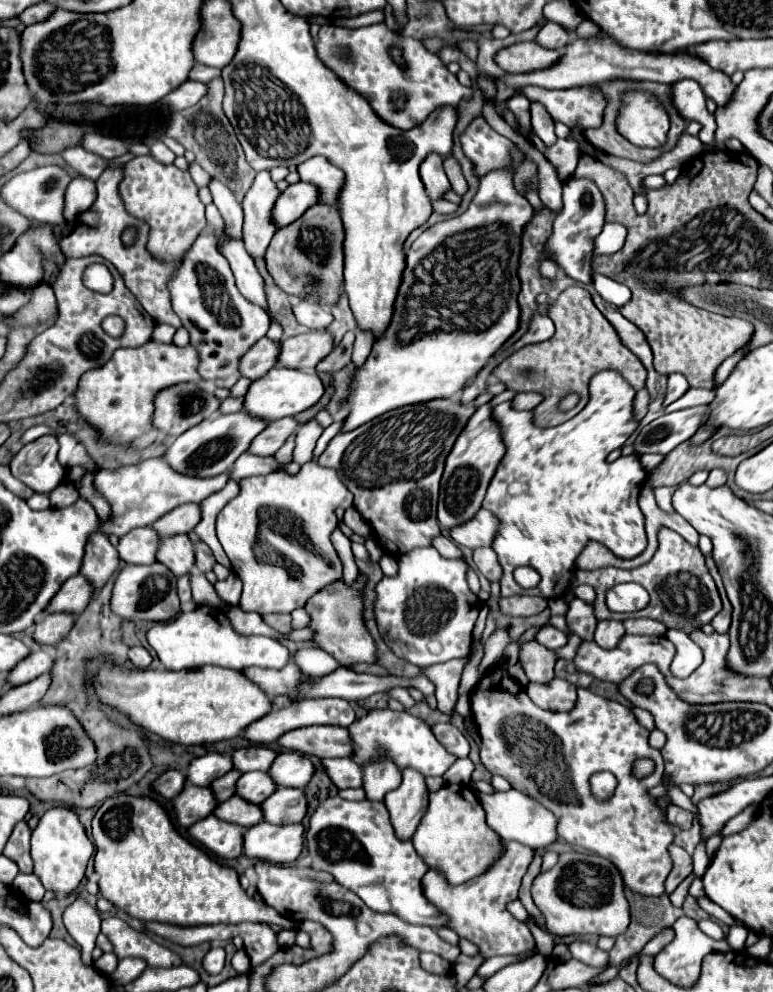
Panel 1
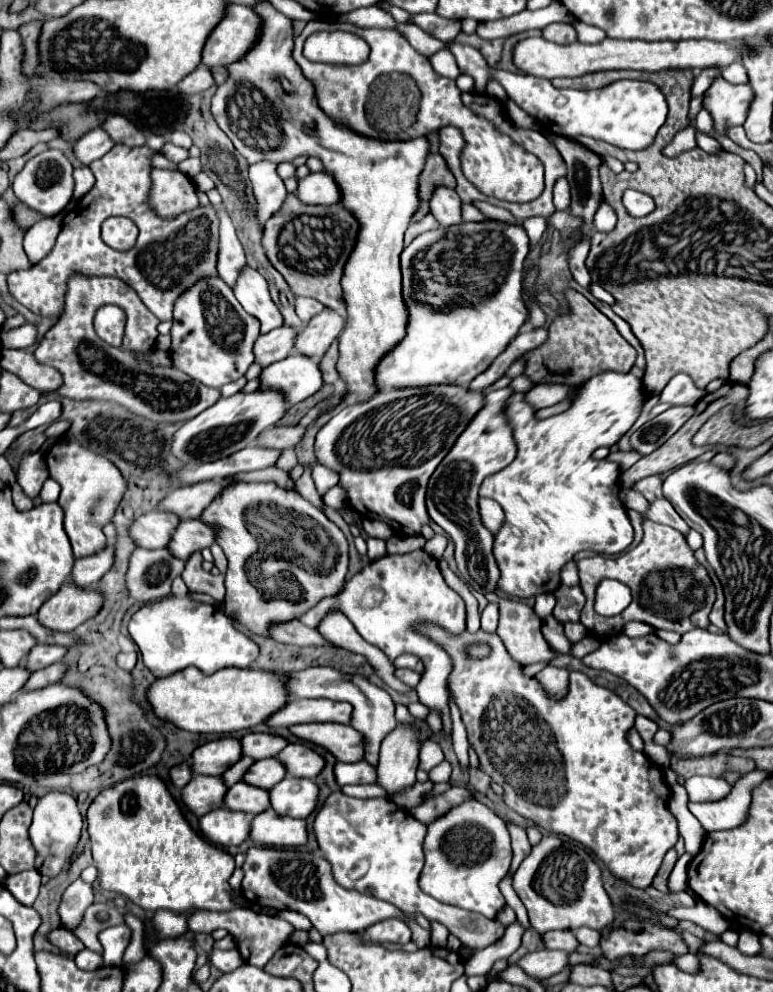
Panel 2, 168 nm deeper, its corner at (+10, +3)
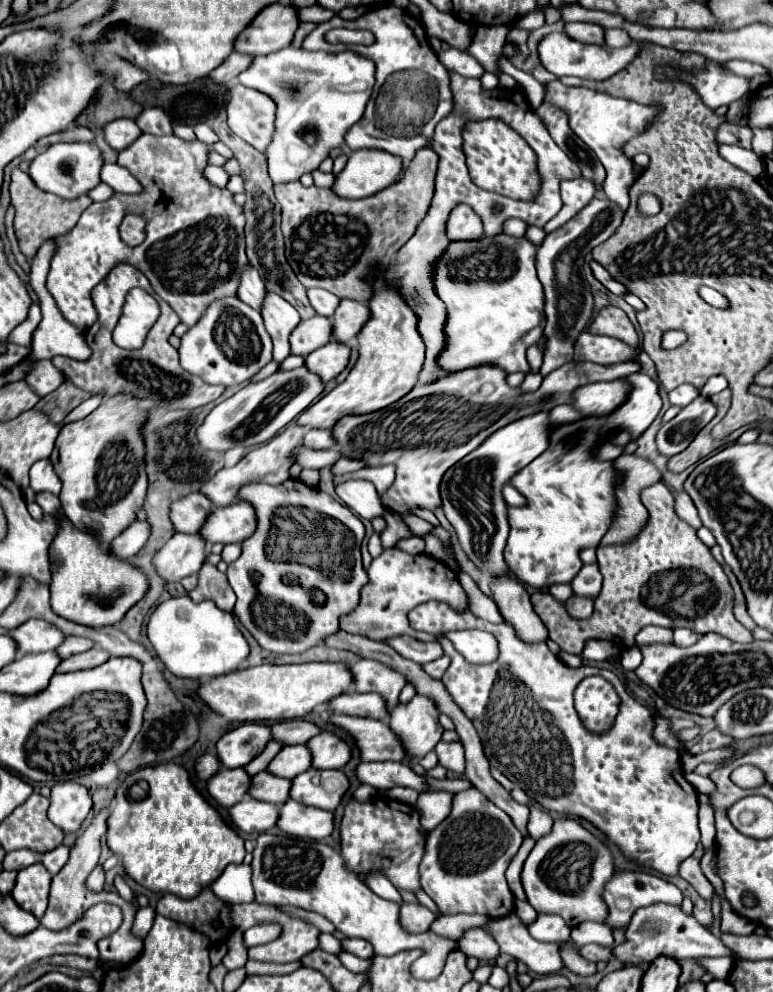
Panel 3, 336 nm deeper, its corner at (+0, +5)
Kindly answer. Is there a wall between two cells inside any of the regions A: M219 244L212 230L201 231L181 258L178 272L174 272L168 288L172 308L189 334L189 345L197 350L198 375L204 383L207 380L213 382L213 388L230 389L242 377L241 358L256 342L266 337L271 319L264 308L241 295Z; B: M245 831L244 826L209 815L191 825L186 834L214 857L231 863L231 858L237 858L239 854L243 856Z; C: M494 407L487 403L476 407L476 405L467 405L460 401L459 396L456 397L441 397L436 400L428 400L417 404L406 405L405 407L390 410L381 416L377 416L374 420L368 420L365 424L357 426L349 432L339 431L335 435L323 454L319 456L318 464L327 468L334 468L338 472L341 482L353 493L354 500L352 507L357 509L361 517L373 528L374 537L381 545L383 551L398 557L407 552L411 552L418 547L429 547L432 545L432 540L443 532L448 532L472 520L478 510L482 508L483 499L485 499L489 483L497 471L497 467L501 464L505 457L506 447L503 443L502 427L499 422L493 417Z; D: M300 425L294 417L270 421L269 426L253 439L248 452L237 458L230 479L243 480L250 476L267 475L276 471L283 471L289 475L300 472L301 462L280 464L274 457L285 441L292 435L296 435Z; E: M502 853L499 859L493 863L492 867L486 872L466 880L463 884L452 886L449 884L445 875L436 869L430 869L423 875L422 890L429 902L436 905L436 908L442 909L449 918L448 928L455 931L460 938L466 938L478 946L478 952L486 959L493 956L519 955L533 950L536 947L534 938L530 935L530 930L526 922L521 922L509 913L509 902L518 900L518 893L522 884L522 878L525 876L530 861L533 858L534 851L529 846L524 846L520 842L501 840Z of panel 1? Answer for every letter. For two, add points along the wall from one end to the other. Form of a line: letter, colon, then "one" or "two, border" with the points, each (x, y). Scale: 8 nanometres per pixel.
A: one
B: one
C: two, border (477, 407), (458, 434), (444, 461), (436, 509), (436, 520), (443, 531)
D: two, border (248, 452), (255, 455), (273, 457)
E: one

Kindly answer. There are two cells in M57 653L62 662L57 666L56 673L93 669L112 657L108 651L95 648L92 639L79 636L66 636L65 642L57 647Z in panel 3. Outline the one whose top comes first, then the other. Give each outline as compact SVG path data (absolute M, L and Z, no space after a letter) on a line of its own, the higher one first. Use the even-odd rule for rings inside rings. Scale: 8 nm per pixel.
M66 636L65 642L60 647L57 647L57 653L61 659L68 659L71 655L89 651L93 647L95 647L95 643L88 637Z
M93 647L89 651L71 655L68 659L62 659L61 664L57 666L56 673L93 669L93 667L98 667L98 665L107 662L111 657L112 655L108 651Z

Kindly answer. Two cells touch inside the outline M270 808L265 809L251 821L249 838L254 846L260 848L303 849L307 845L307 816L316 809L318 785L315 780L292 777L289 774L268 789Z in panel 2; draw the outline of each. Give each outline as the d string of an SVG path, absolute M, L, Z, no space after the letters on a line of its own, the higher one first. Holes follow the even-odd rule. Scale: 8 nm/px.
M289 774L268 789L270 808L281 816L306 819L316 809L318 785L315 780L292 777Z
M268 808L252 819L248 839L260 848L303 849L307 832L306 819L281 816Z

